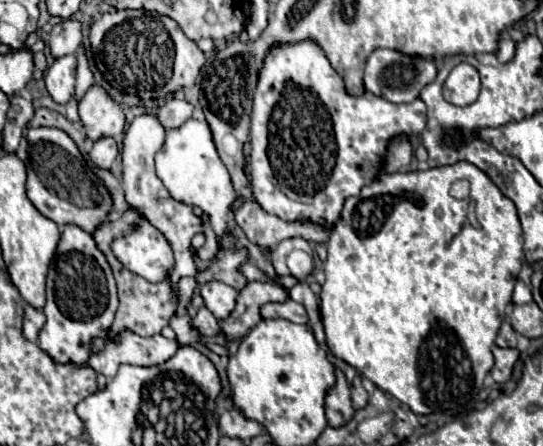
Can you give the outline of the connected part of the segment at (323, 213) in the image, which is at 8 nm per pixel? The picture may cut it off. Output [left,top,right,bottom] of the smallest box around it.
[249,41,425,229]

